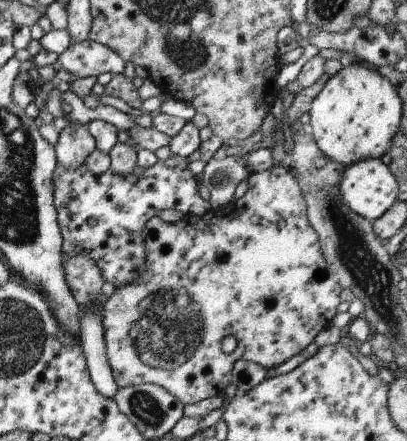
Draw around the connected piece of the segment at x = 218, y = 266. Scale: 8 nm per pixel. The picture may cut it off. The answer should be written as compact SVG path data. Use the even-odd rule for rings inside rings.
M276 166L264 172L250 173L246 194L226 207L218 210L208 209L201 216L186 214L178 223L165 223L158 216L151 219L152 221L148 221L147 228L144 229L147 253L145 273L133 283L116 288L102 305L101 317L103 318L107 359L119 389L146 383L158 385L174 394L184 405L197 404L199 401L212 397L225 397L225 390L231 383L232 367L236 361L242 359L262 365L264 368L275 368L298 355L300 351L314 342L322 329L334 319L336 307L340 305L342 289L340 289L340 283L334 281L332 277L330 263L323 257L322 243L319 242L317 231L311 226L307 201L303 197L299 181L287 169L287 166ZM229 335L238 340L238 347L233 353L226 354L221 349L221 343Z

